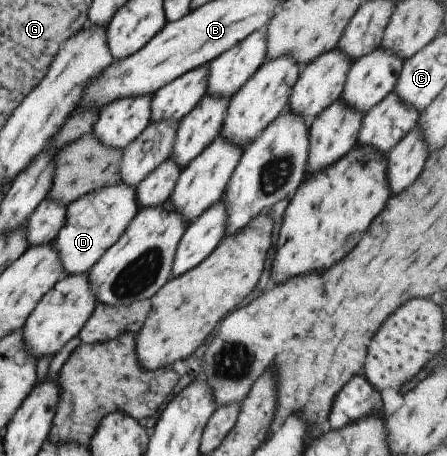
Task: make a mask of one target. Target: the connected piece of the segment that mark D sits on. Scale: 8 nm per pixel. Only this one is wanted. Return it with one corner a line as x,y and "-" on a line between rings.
120,181
71,201
65,211
64,223
52,243
60,256
64,275
86,273
122,235
138,210
135,186

